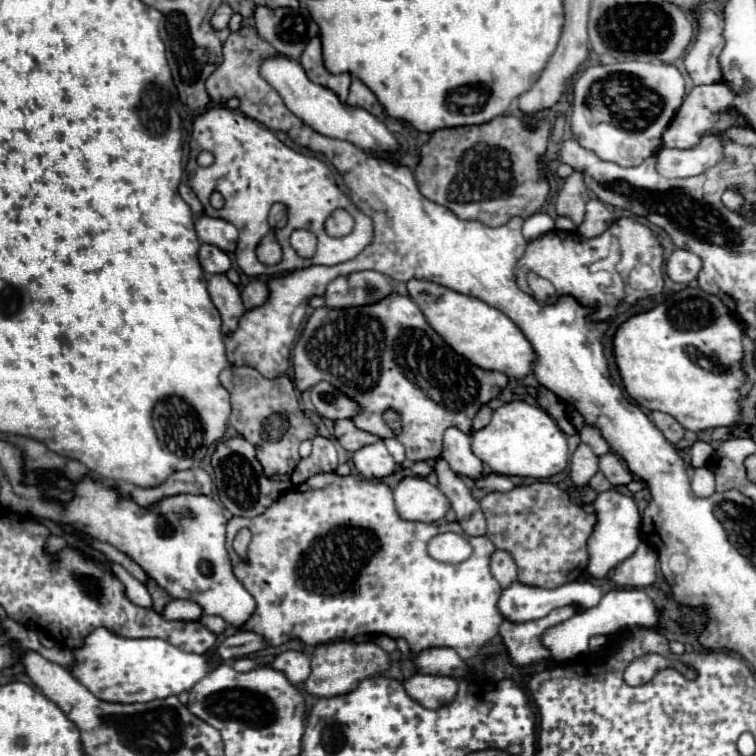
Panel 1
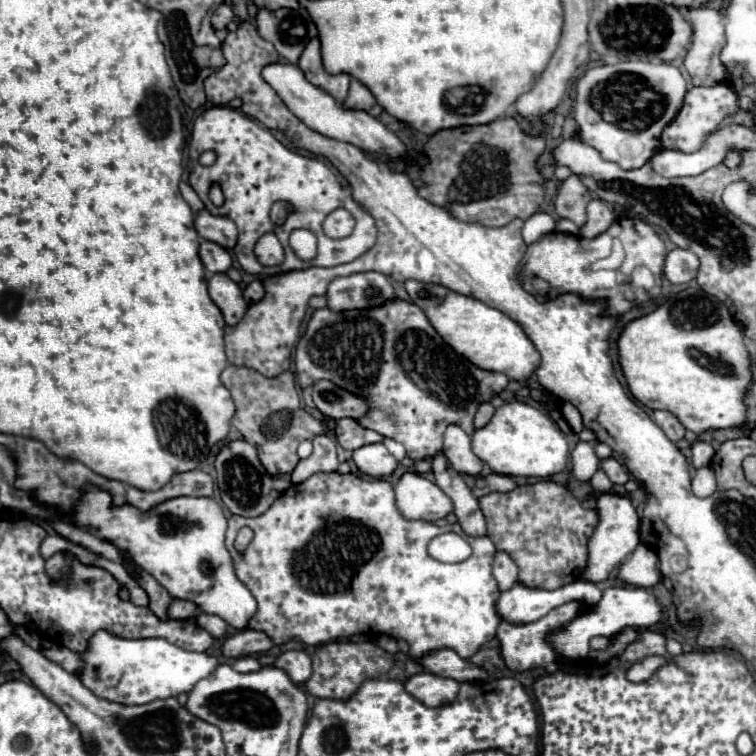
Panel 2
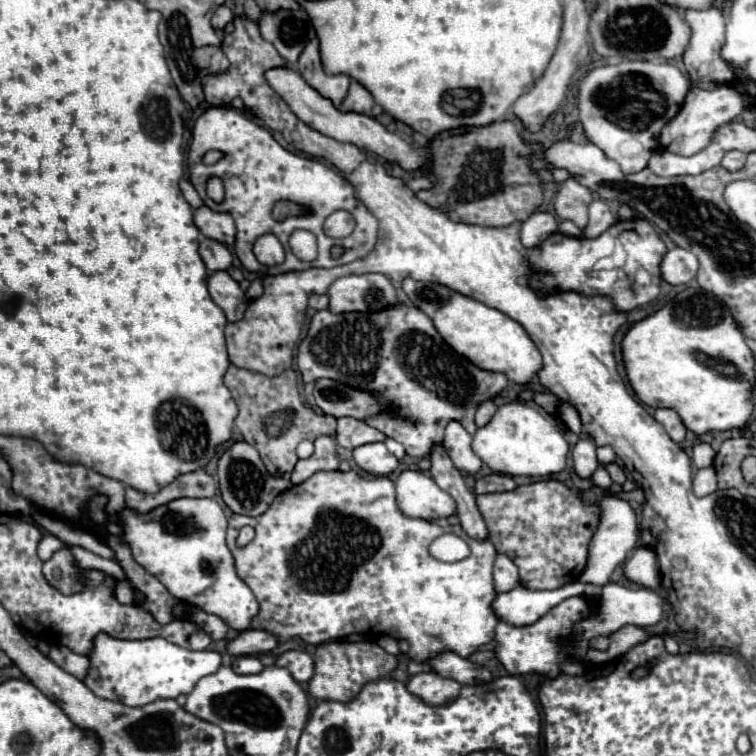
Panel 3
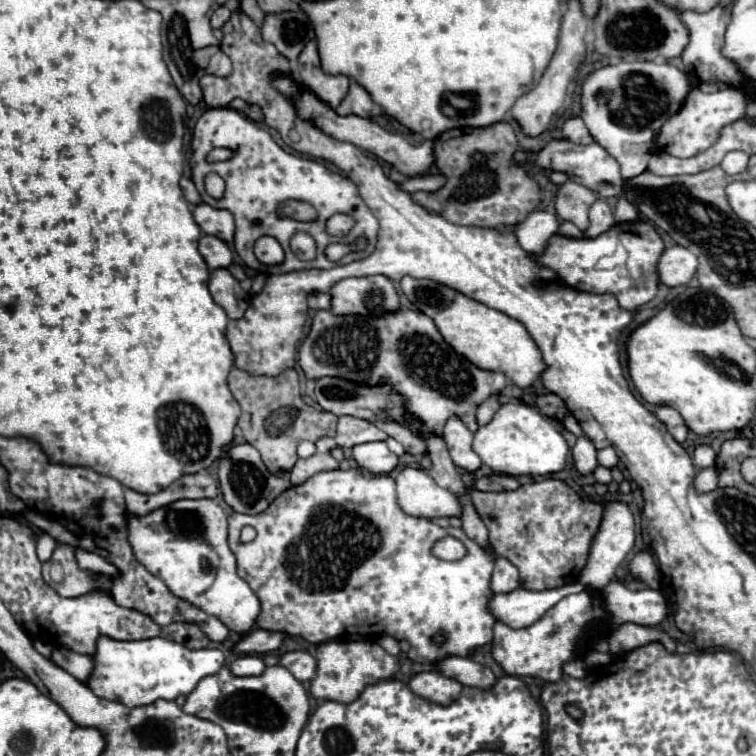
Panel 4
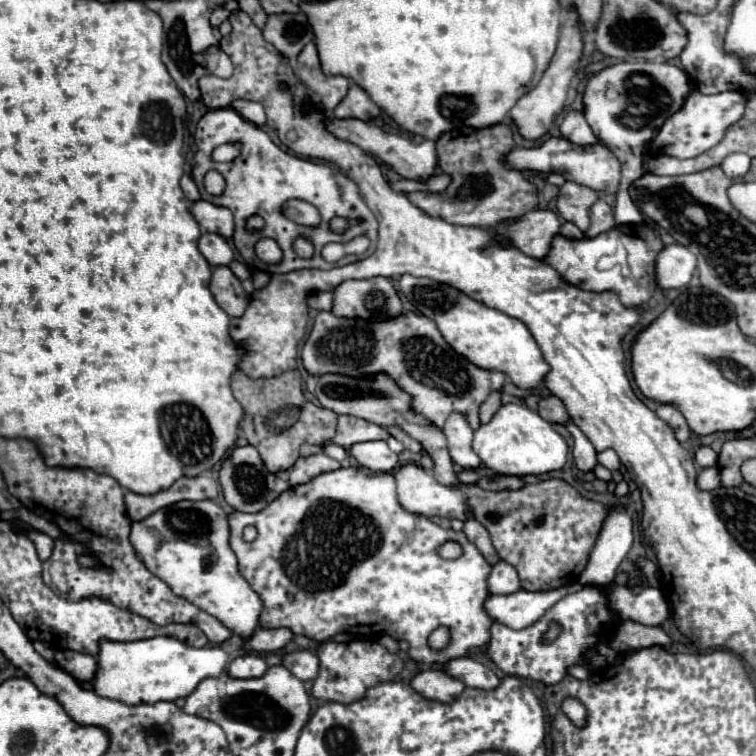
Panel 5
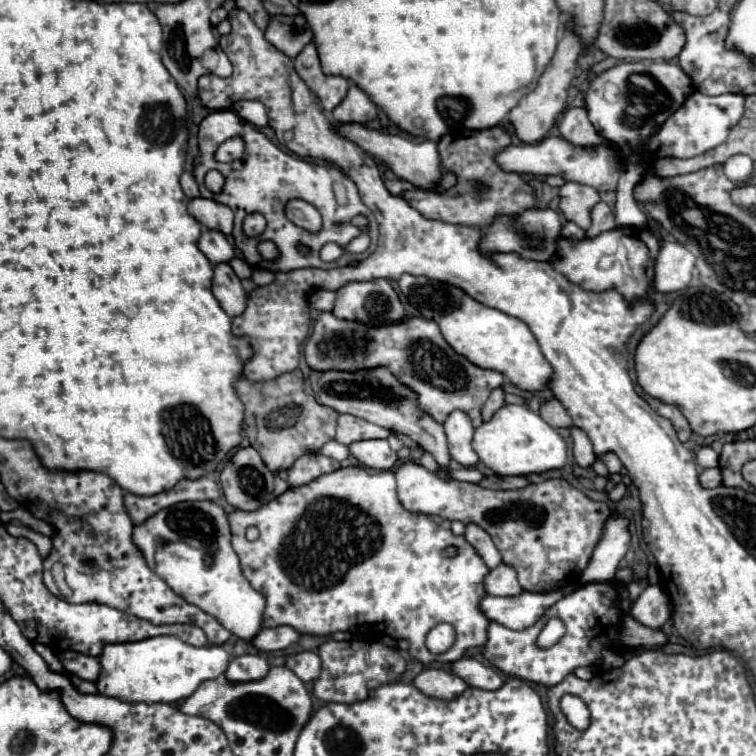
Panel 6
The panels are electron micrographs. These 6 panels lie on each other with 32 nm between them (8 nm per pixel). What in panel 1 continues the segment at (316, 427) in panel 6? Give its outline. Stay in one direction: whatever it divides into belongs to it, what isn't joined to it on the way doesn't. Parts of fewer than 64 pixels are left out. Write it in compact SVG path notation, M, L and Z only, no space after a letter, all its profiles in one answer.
M228 366L220 374L220 382L232 396L230 426L234 426L248 442L256 444L256 456L264 468L264 474L270 478L278 474L292 474L300 462L300 442L308 438L312 440L318 434L316 424L300 412L300 402L292 378L278 376L274 380L268 380L254 368Z

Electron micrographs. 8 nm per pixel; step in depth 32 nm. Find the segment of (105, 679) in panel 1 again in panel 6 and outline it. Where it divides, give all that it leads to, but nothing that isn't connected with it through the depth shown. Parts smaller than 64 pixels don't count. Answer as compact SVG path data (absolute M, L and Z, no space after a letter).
M154 636L148 640L140 640L136 644L108 644L108 648L104 648L102 656L100 656L100 664L102 664L102 672L100 672L100 680L96 682L98 692L102 696L110 696L110 698L118 698L124 702L164 702L164 704L174 704L180 698L188 698L196 692L196 688L206 682L206 680L214 680L220 674L226 672L228 668L228 654L222 646L190 646L186 642L182 642L178 636Z

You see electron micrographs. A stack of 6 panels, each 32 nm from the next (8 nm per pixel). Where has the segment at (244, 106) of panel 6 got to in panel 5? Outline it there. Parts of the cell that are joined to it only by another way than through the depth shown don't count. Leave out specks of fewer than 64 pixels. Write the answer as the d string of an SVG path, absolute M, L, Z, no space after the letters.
M238 100L238 104L234 104L234 110L246 118L248 122L256 124L256 126L264 126L266 124L266 114L264 114L264 106L260 102L250 102L250 100Z

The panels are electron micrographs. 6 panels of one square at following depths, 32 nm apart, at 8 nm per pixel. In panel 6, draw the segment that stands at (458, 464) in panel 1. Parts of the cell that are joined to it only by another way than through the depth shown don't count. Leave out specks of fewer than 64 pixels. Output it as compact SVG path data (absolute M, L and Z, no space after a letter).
M454 410L446 418L444 430L446 430L446 436L448 436L450 456L456 462L460 462L462 466L474 466L478 462L478 456L470 446L472 436L474 436L474 426L472 426L470 416L462 410Z

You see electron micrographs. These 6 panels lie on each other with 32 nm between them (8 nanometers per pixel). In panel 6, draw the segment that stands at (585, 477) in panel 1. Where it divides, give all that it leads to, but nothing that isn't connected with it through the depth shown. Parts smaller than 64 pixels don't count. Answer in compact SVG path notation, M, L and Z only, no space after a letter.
M570 428L572 432L572 440L574 440L574 458L580 466L590 466L594 464L594 450L592 450L592 442L590 438L580 430L580 428Z

